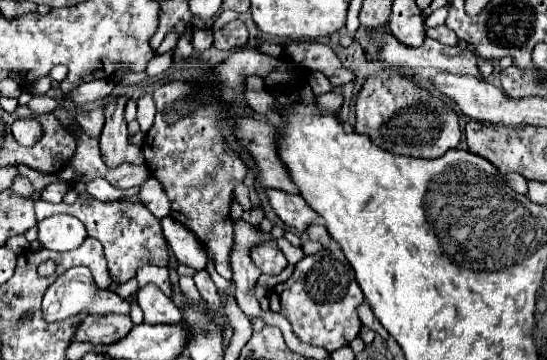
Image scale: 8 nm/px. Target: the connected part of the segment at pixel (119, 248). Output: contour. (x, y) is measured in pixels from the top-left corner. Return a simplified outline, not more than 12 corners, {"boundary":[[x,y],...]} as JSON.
{"boundary":[[35,200],[37,221],[77,216],[113,282],[167,264],[159,220],[129,200]]}

